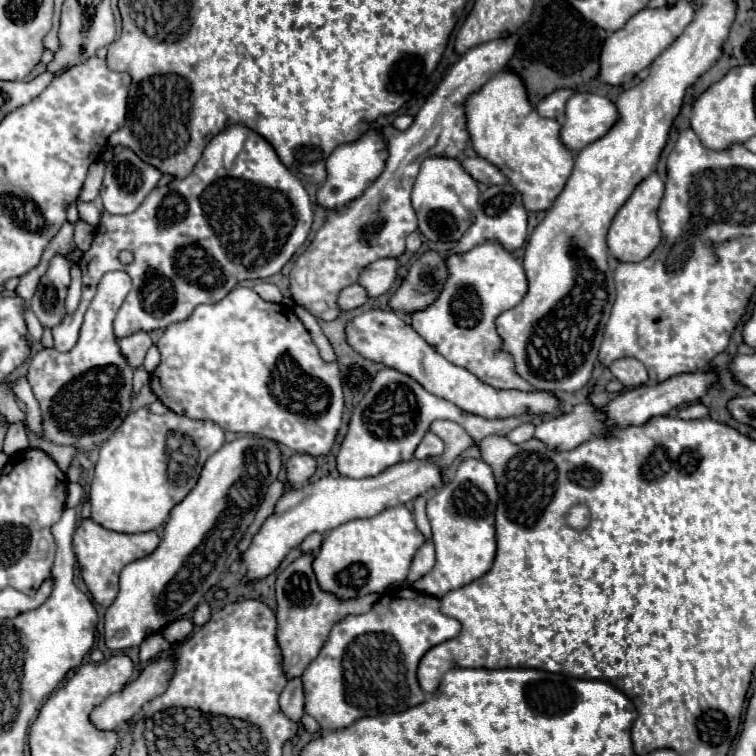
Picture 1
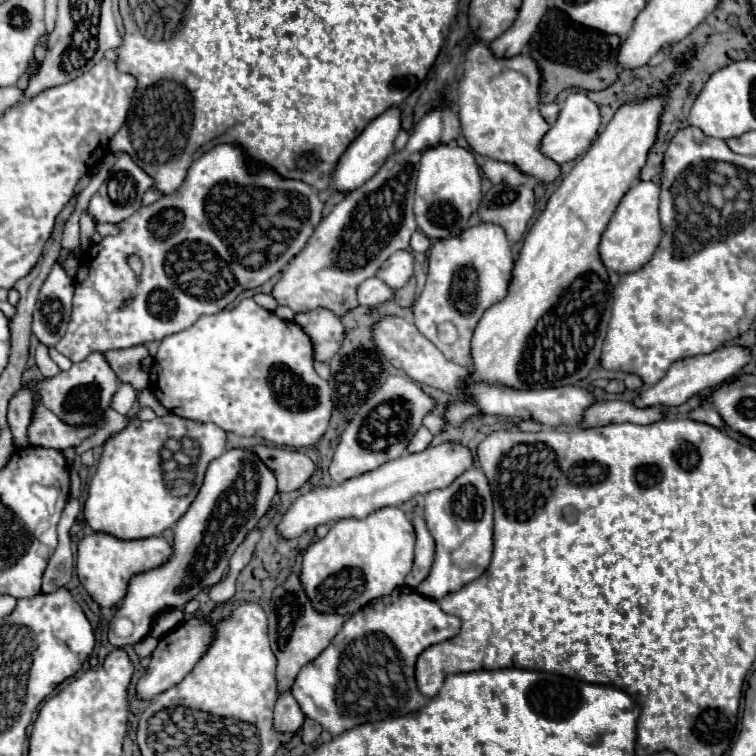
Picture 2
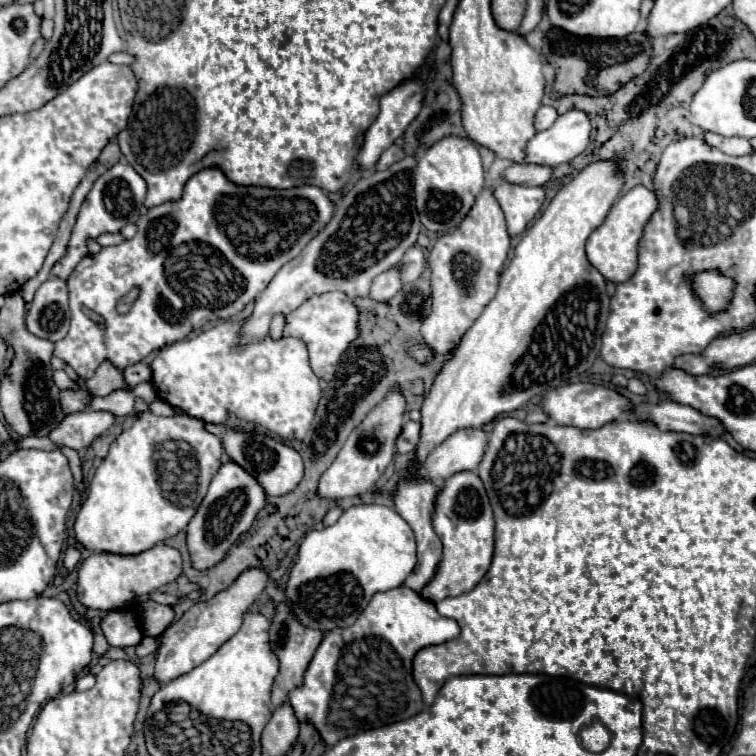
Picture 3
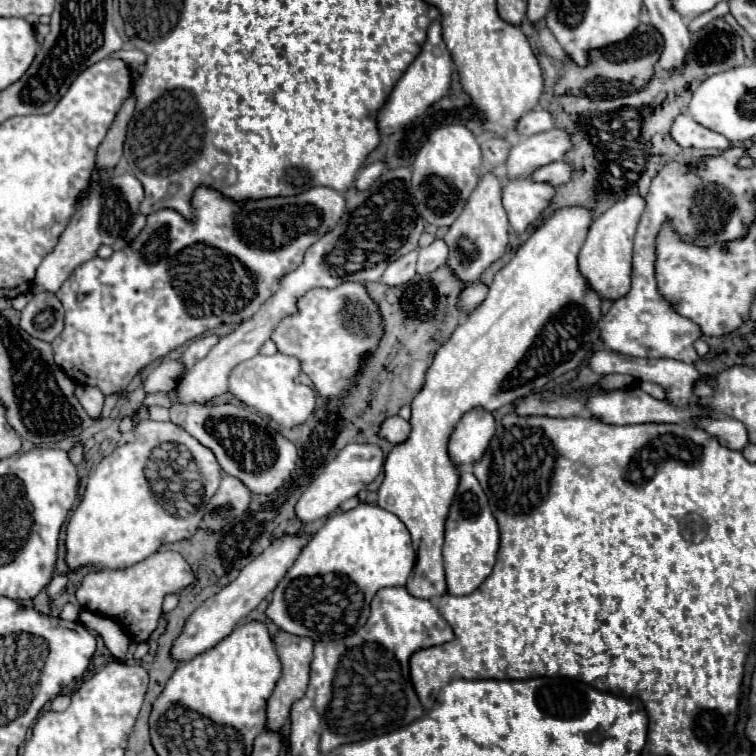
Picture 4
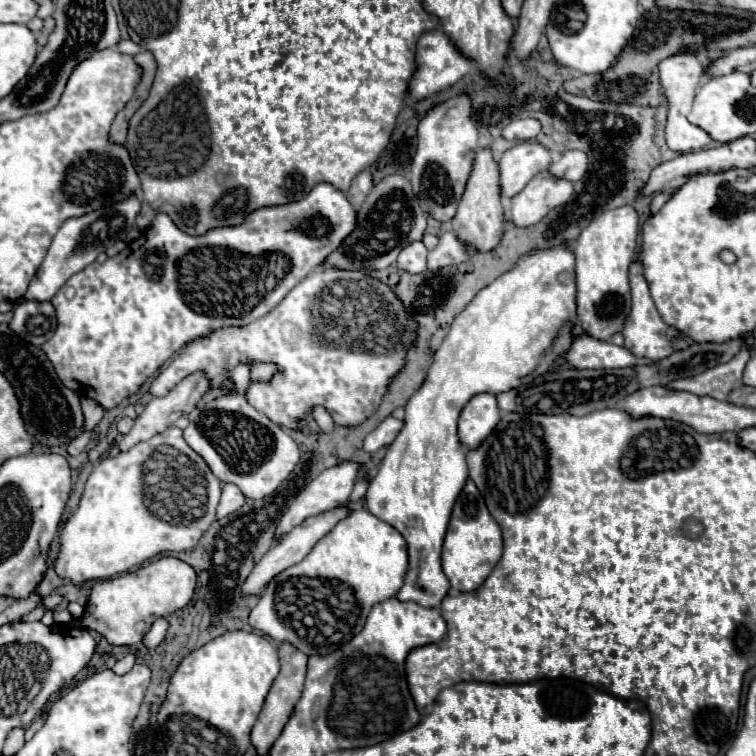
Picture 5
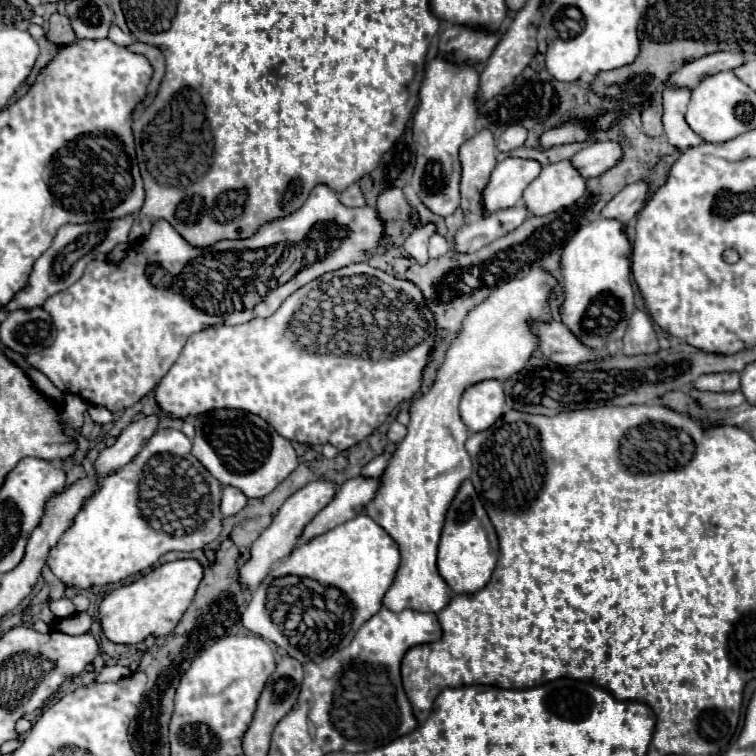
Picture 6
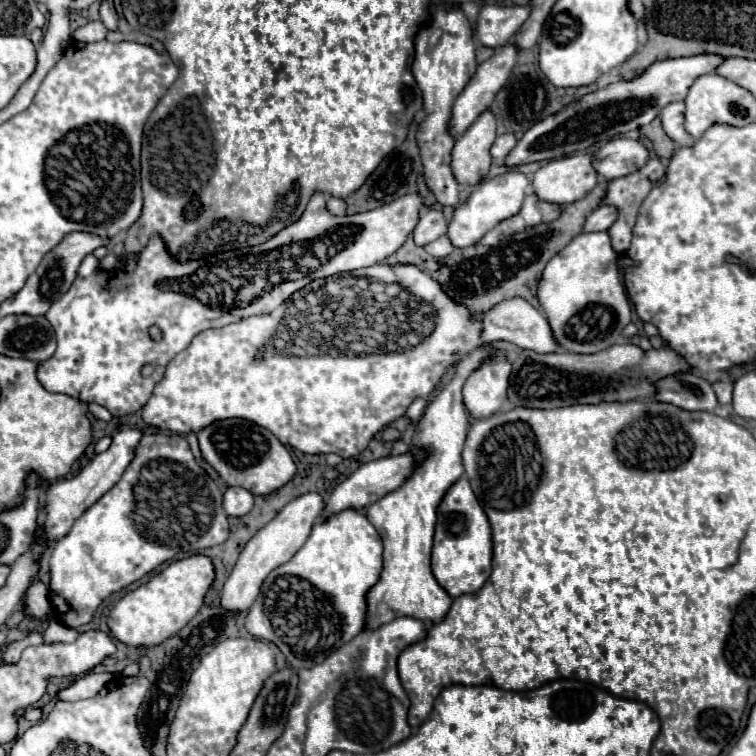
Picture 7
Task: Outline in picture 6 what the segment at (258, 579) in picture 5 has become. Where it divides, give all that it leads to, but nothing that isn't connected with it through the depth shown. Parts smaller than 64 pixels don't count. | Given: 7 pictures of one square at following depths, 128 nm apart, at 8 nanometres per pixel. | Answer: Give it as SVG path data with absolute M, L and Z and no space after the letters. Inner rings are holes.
M360 476L342 484L334 500L306 524L306 528L300 534L300 544L306 544L312 538L362 514L364 506L376 494L378 484L380 480L370 480L370 478L360 478Z

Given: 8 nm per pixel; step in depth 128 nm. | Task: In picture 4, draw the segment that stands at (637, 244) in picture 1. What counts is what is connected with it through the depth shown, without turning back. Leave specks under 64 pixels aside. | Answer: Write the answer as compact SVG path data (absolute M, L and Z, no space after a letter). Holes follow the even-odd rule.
M632 194L614 206L610 206L604 214L600 214L586 236L586 242L578 256L580 272L588 278L590 286L600 294L602 300L618 300L630 288L630 274L632 274L632 242L636 234L636 226L644 212L646 200L640 194Z

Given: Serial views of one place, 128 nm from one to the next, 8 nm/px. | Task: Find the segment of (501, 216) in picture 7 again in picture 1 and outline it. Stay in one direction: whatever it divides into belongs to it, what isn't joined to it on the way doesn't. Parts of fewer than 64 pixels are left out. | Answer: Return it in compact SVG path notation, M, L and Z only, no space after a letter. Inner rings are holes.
M592 92L574 94L566 104L562 122L564 144L578 152L590 142L602 138L618 120L618 108L606 96Z

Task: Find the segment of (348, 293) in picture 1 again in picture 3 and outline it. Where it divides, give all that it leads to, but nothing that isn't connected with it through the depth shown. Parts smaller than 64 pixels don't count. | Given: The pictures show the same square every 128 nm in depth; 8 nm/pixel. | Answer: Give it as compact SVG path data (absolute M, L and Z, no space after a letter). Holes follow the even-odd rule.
M390 268L388 272L382 272L380 276L376 276L376 278L372 280L368 298L370 298L370 300L376 300L376 302L386 302L386 300L392 298L400 288L402 288L402 284L400 284L400 274L396 272L396 268Z

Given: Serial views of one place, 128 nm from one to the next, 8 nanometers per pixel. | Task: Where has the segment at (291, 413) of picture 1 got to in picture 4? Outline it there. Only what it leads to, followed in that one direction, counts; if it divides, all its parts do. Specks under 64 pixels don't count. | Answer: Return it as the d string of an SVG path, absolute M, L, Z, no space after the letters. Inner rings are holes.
M208 334L208 336L202 336L202 338L196 338L190 342L190 346L180 354L178 362L184 366L184 372L188 372L198 360L202 360L204 354L210 352L210 348L218 342L220 338L216 334ZM282 352L272 356L256 354L254 358L240 362L238 366L232 368L228 376L228 392L244 406L264 416L270 416L280 426L294 428L298 424L304 424L314 410L314 390L308 384L306 386L298 384L300 374L302 374L300 362L294 356L282 354Z

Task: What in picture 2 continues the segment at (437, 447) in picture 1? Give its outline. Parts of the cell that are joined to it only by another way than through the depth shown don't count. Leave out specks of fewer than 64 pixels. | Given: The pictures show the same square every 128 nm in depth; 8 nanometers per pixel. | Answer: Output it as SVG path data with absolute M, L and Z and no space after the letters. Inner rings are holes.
M420 428L420 432L416 432L416 436L410 440L410 444L408 444L408 452L422 452L422 450L426 450L428 446L430 446L430 442L432 442L432 432L428 430L428 428Z

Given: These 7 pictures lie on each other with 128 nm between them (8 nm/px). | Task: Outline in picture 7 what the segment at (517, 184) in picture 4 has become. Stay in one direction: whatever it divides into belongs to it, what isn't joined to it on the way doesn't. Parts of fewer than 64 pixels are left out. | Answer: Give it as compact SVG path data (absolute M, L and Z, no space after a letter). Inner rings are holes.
M576 154L560 160L550 160L534 174L534 194L550 204L572 204L582 200L598 182L592 172L592 156Z

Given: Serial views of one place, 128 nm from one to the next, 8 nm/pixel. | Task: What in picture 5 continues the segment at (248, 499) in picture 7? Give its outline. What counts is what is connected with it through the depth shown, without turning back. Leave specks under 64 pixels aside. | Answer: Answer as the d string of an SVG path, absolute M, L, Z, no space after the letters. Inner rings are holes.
M224 484L222 486L222 498L220 498L220 504L216 508L216 518L226 518L228 514L236 512L238 508L244 506L244 500L246 496L240 492L240 488L236 488L234 484Z

